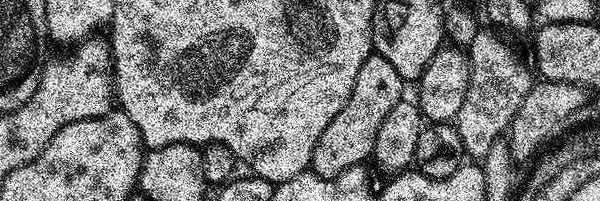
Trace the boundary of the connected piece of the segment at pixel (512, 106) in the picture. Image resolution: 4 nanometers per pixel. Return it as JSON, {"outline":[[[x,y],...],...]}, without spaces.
{"outline":[[[486,28],[479,29],[476,40],[468,47],[470,87],[452,123],[458,129],[465,153],[474,160],[485,158],[489,150],[499,145],[498,137],[509,131],[512,116],[516,116],[516,108],[520,108],[532,85],[529,72],[506,51],[505,44],[497,38],[499,35],[489,32],[494,33]]]}

